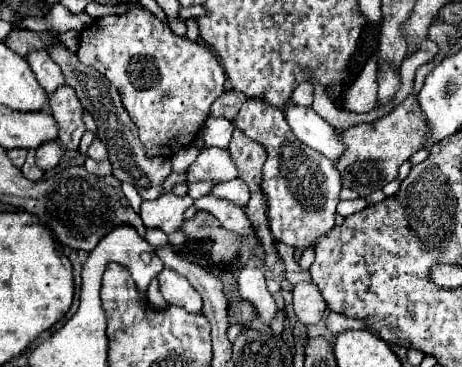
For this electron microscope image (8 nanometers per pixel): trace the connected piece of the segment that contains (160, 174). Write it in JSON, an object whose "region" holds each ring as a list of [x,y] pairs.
{"region":[[[53,42],[47,48],[47,52],[53,58],[53,62],[61,68],[61,72],[65,76],[65,82],[77,92],[83,108],[97,122],[99,138],[101,138],[101,142],[105,144],[105,148],[109,152],[113,174],[121,182],[133,184],[143,200],[155,200],[161,194],[161,182],[171,174],[171,162],[169,160],[159,160],[159,158],[157,160],[147,160],[147,156],[143,156],[143,146],[139,144],[139,136],[135,132],[135,124],[131,122],[127,110],[123,108],[117,88],[107,78],[103,78],[97,70],[81,64],[77,54],[67,50],[67,48],[63,48],[61,42]]]}

